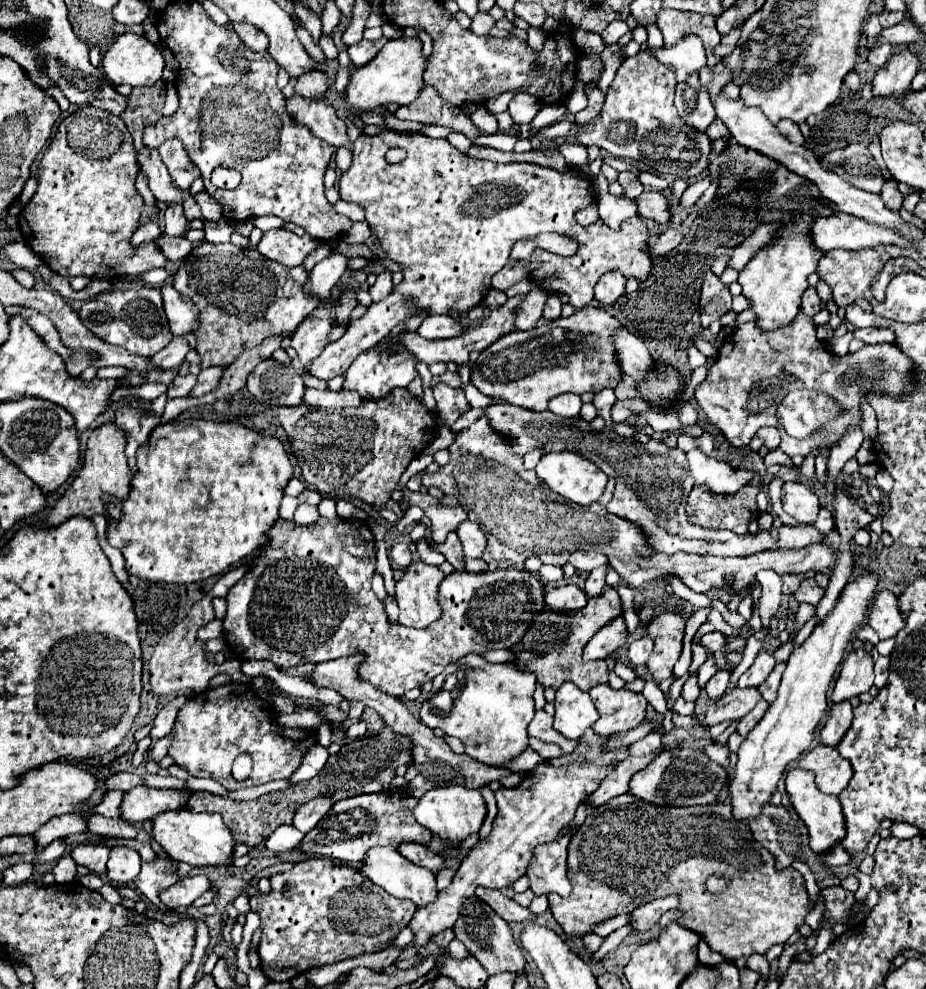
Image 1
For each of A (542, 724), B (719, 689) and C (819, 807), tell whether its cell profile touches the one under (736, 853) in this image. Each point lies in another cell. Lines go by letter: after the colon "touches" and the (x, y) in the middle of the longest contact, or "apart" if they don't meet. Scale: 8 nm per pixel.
A: apart
B: apart
C: apart

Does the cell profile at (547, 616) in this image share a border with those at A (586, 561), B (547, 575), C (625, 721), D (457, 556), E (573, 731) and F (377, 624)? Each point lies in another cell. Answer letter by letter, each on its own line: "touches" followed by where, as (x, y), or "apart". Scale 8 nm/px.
A: apart
B: apart
C: touches (597, 684)
D: apart
E: touches (573, 684)
F: touches (527, 627)

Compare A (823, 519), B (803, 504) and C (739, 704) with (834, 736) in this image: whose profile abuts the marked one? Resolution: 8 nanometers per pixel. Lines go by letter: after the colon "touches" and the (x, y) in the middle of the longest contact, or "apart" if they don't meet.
A: apart
B: apart
C: apart

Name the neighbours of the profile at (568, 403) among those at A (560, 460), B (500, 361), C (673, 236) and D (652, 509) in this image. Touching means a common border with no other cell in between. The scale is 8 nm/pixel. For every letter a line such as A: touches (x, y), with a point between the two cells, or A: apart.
A: apart
B: touches (560, 394)
C: apart
D: touches (560, 416)

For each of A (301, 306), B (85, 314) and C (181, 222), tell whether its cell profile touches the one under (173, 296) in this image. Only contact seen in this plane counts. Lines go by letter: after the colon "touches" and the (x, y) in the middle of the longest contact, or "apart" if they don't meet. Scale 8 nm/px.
A: touches (192, 301)
B: touches (166, 316)
C: apart

